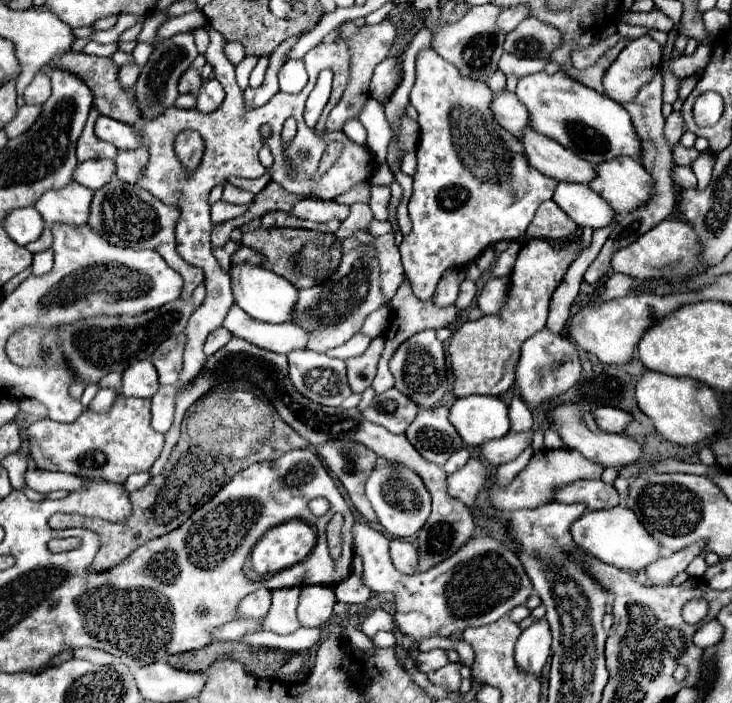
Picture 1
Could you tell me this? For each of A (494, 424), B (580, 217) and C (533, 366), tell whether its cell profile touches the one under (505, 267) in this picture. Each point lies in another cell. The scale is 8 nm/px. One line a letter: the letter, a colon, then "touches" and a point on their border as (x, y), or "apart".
A: apart
B: apart
C: apart

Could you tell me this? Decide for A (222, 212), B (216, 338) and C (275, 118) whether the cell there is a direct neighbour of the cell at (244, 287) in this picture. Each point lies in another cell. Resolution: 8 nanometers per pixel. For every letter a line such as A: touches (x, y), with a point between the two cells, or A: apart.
A: apart
B: apart
C: touches (231, 287)

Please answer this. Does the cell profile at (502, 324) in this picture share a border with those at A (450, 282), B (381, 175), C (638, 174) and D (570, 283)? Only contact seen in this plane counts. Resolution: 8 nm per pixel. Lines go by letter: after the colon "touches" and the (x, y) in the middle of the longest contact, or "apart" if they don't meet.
A: apart
B: apart
C: apart
D: touches (555, 290)

